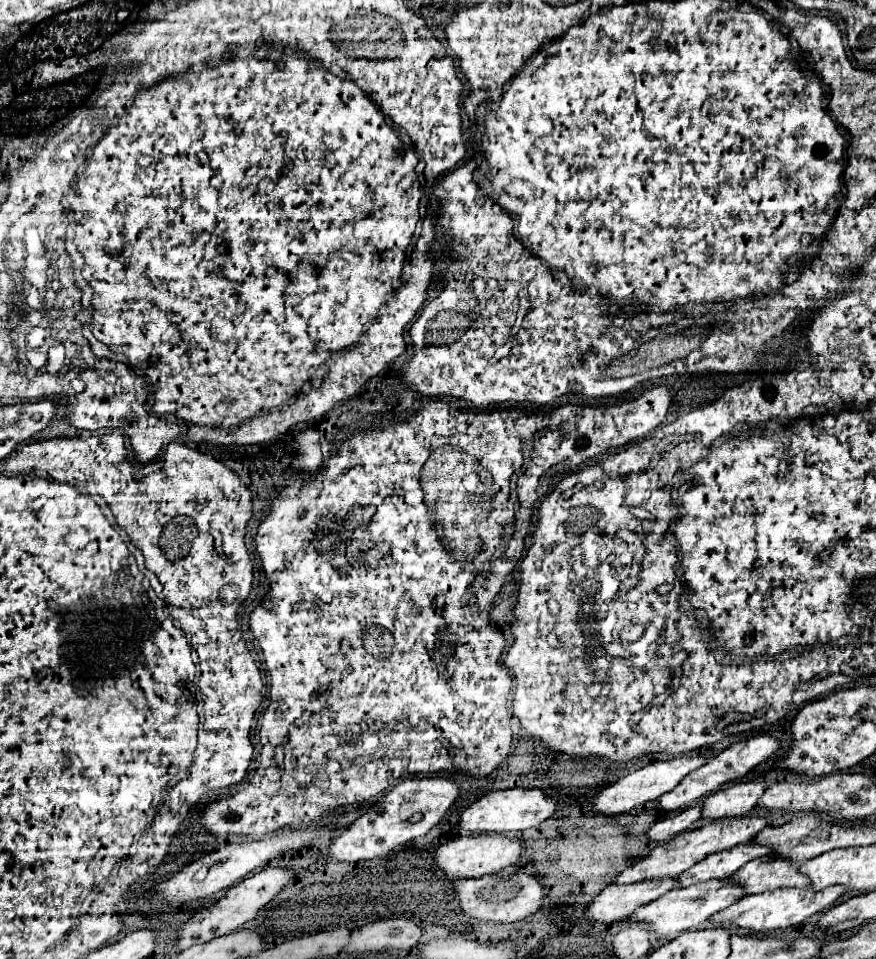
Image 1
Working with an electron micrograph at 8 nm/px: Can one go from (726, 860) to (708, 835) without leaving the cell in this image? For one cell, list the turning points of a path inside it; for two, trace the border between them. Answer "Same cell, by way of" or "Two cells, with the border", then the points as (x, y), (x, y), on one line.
Two cells, with the border (678, 876), (683, 871), (688, 871), (695, 863), (700, 863), (709, 855), (729, 850), (731, 847), (739, 845), (739, 843), (754, 840)

